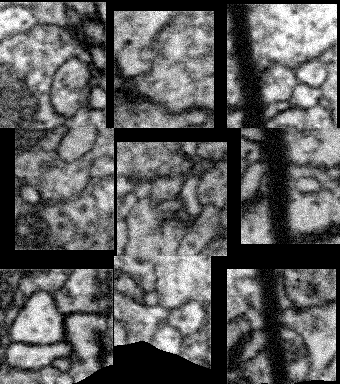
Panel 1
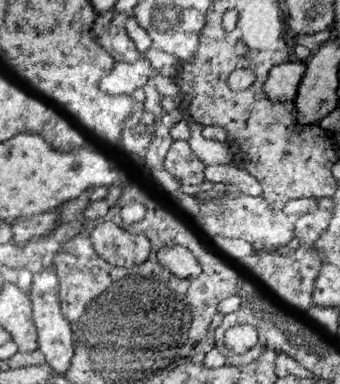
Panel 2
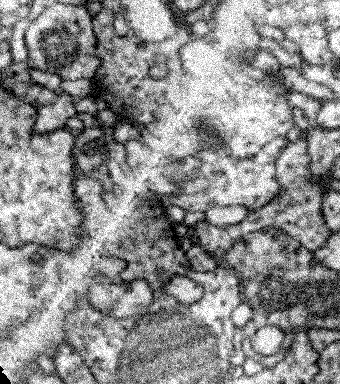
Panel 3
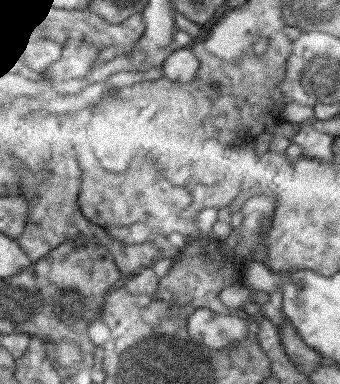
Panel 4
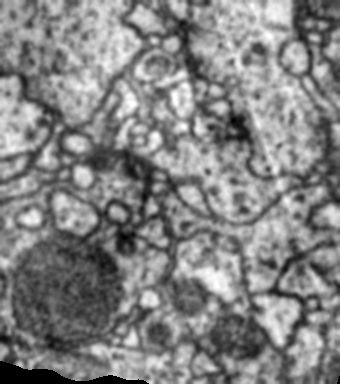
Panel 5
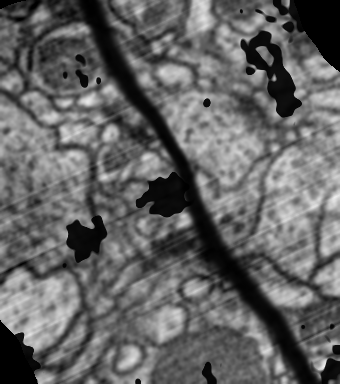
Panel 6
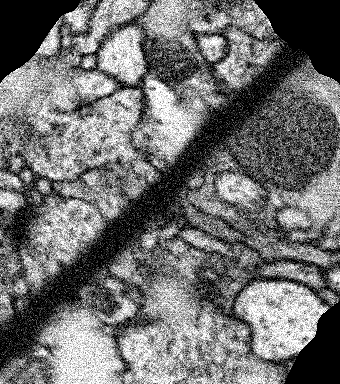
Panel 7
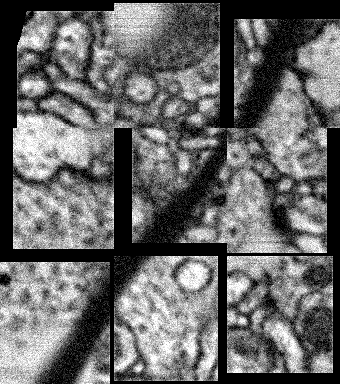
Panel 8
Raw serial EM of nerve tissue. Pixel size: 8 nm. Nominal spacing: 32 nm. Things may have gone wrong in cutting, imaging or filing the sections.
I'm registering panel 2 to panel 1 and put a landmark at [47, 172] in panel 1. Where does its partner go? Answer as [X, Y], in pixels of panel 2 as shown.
[210, 286]

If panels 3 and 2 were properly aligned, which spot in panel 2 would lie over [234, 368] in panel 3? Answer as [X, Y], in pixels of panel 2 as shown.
[196, 352]

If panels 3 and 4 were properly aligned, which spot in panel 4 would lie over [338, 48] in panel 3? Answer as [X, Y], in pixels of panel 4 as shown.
[49, 58]

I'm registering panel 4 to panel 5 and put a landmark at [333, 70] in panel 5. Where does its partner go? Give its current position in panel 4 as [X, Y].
[144, 47]

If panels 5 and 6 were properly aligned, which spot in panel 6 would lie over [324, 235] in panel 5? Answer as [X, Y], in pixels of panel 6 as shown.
[322, 183]

